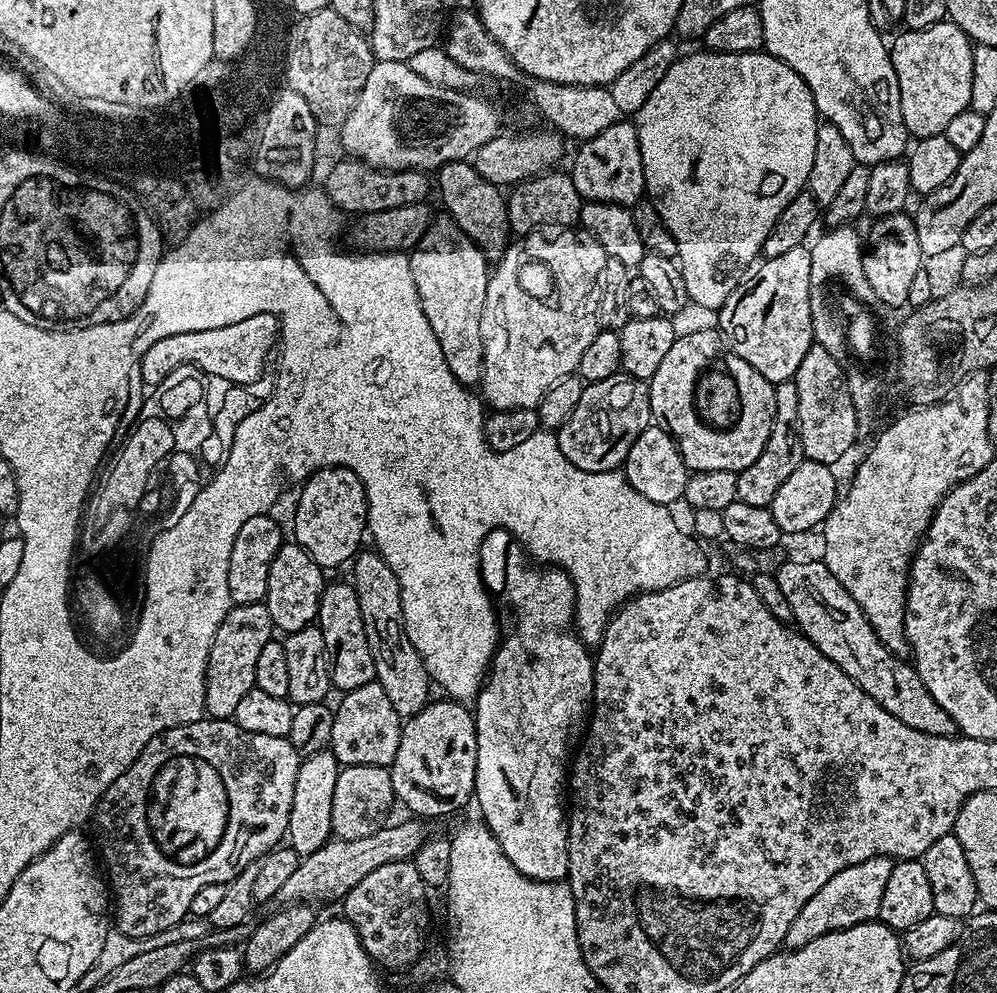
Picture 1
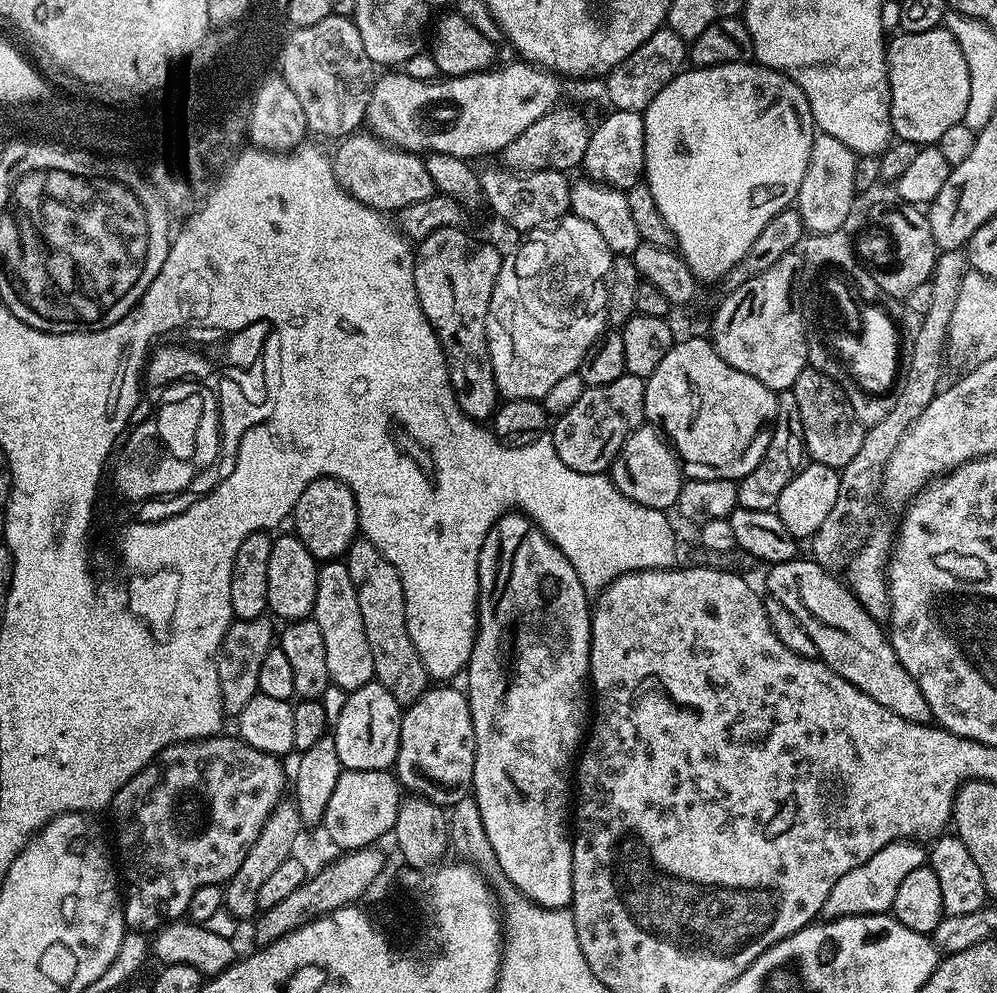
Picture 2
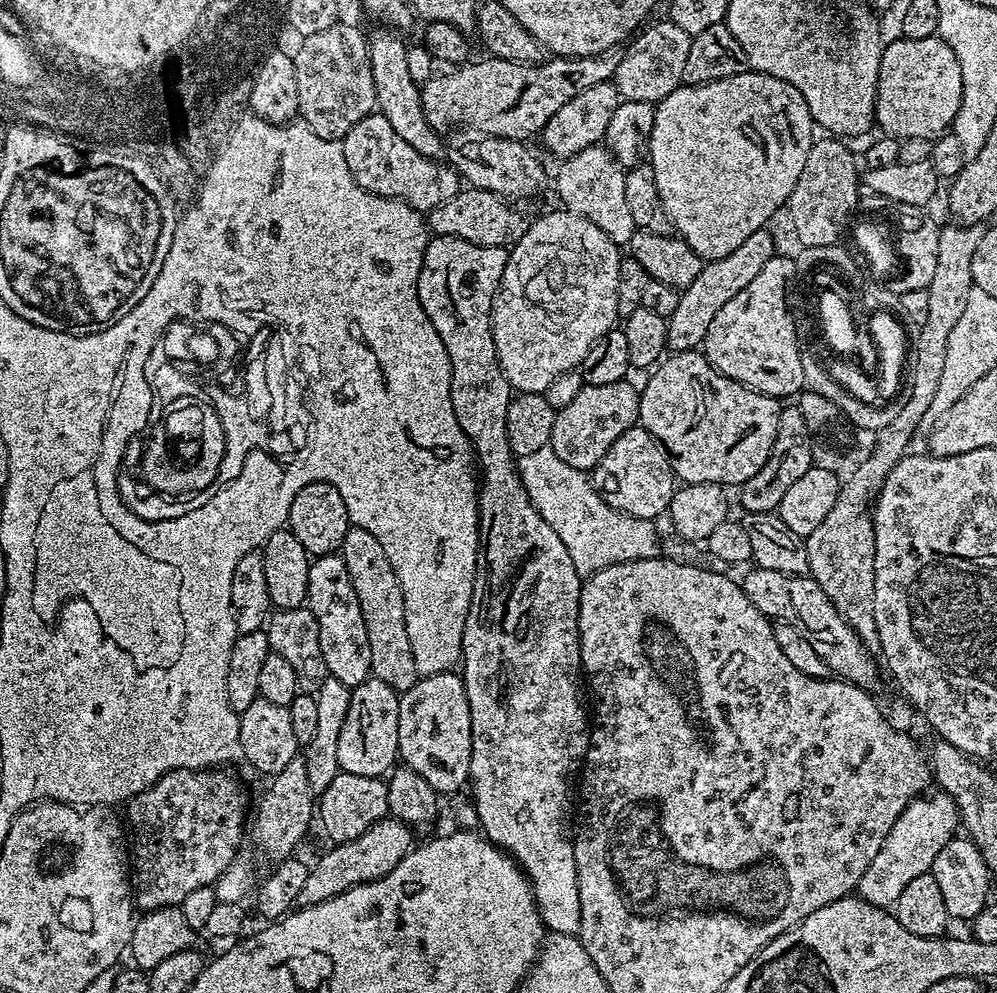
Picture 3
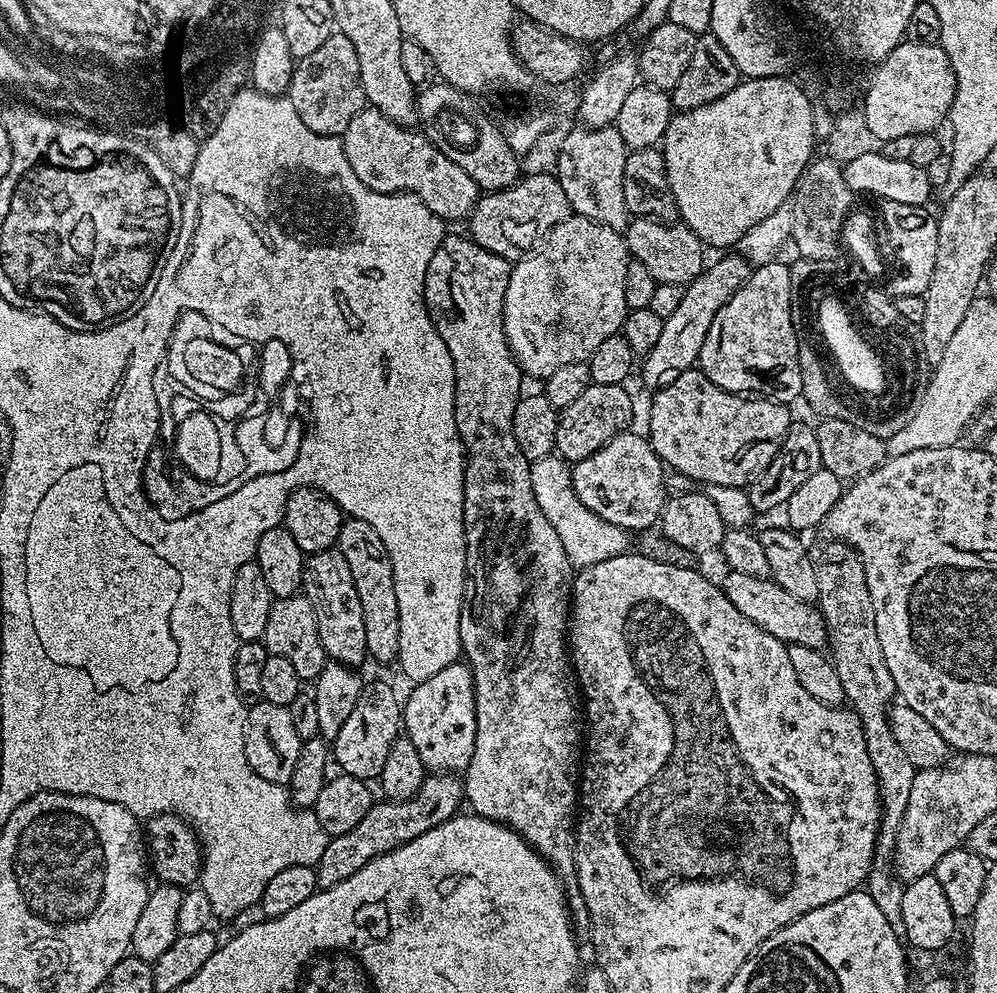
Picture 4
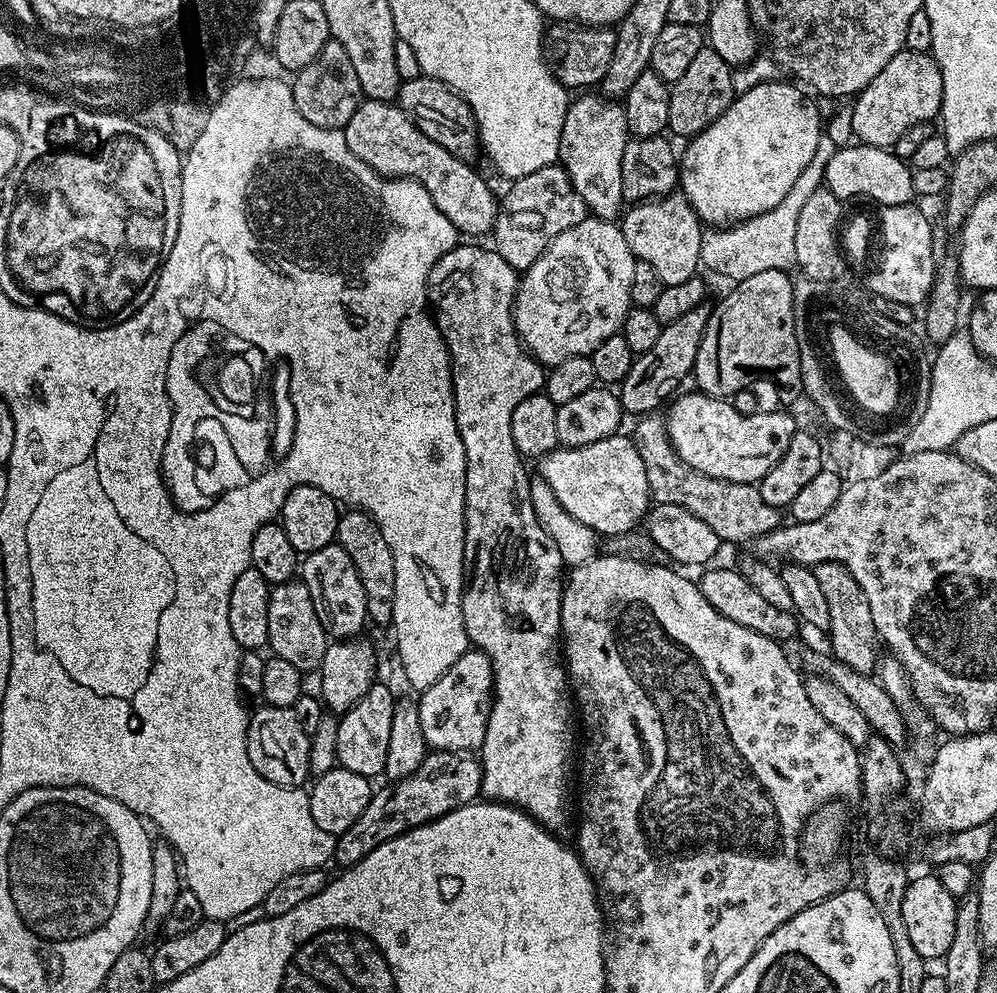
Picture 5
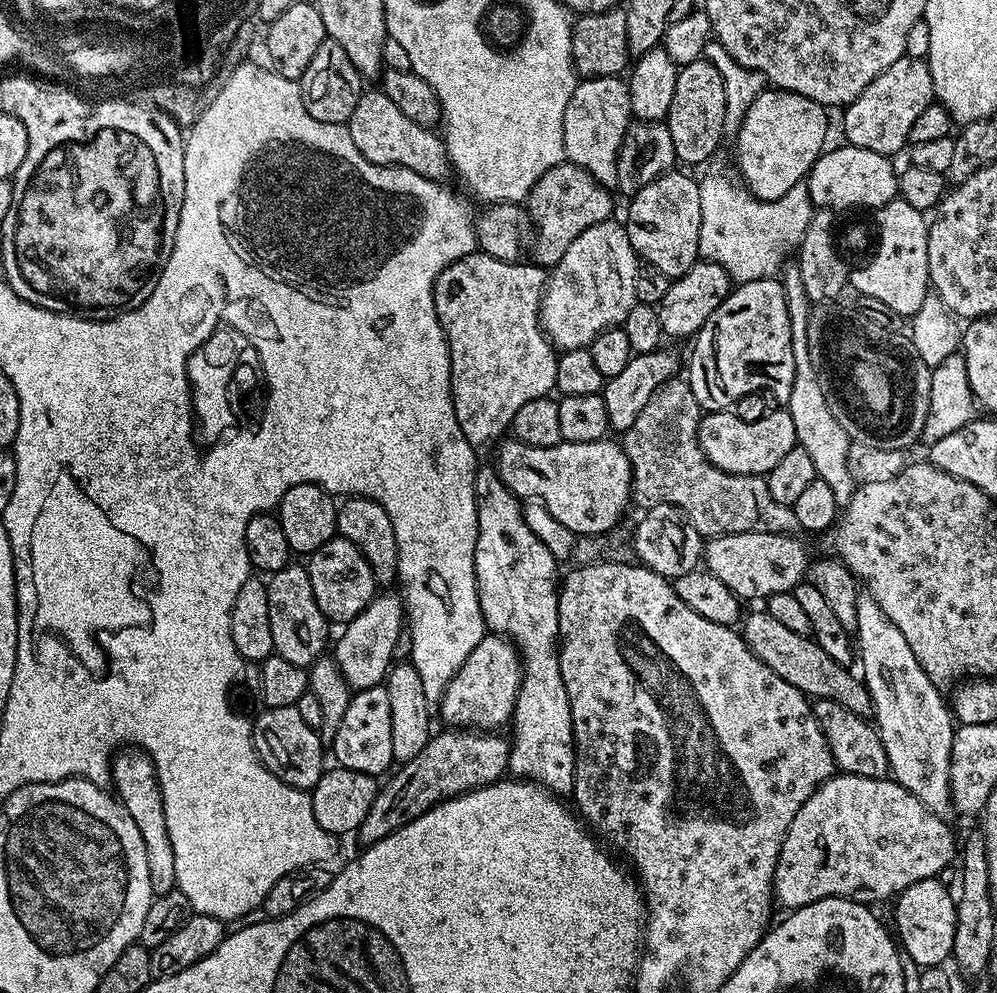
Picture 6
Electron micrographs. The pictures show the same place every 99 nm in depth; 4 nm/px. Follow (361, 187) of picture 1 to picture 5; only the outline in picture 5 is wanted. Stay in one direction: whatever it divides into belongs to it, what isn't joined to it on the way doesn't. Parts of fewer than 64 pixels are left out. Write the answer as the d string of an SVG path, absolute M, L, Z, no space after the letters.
M361 99L358 110L354 110L354 118L342 129L342 139L346 146L364 164L365 169L376 172L379 176L386 176L398 180L416 180L422 188L428 191L428 196L434 202L450 222L454 222L457 233L468 238L480 238L493 231L496 226L498 213L498 196L492 193L492 188L472 169L473 165L467 160L461 160L459 156L450 154L434 138L426 138L422 130L418 130L416 123L409 118L395 103L386 100Z

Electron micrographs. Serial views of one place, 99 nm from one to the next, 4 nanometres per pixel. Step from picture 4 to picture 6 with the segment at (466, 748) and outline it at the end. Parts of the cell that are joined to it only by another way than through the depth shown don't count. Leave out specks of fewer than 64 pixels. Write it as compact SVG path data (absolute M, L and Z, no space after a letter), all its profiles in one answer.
M485 634L482 642L470 650L470 658L462 662L458 674L449 680L443 698L438 702L438 716L445 720L445 725L456 730L500 730L512 719L512 711L516 705L516 695L520 689L522 675L522 657L511 640L495 634Z

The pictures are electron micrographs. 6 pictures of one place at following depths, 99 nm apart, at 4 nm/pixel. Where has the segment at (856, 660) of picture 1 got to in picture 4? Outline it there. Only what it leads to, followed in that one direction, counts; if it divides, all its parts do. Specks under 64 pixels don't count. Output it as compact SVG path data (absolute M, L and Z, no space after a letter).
M729 571L727 575L728 577L722 580L726 598L734 604L739 613L746 614L750 622L762 626L766 634L774 634L774 638L784 641L787 645L801 644L823 649L829 643L828 628L815 603L799 601L771 578L754 578L750 574L738 574L733 571Z

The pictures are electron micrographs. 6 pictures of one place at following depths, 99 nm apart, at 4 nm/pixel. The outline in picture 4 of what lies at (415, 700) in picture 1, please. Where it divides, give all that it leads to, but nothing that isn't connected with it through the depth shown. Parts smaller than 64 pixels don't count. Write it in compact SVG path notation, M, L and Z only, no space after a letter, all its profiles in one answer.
M345 519L340 525L340 533L336 539L335 547L340 549L340 552L346 558L346 563L350 566L350 574L354 577L354 590L358 590L358 599L362 601L362 619L366 621L366 646L368 647L369 657L374 661L377 660L380 664L388 664L397 659L400 655L398 650L398 594L394 594L394 570L390 562L390 554L386 554L386 545L382 543L382 538L378 538L378 534L374 531L367 522L361 520Z

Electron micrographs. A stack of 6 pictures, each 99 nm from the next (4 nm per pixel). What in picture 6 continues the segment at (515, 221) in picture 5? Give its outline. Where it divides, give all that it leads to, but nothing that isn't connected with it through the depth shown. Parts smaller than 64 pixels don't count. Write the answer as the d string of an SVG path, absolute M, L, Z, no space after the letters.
M565 162L546 170L546 174L542 174L542 178L532 185L526 201L530 228L534 233L530 244L531 259L541 266L555 266L582 230L590 230L590 226L598 226L613 215L612 195L609 189L603 188L577 164Z

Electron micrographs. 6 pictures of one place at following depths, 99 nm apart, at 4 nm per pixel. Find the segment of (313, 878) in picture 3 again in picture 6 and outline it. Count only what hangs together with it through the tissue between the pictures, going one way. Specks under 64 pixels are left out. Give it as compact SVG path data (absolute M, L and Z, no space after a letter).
M492 730L444 731L448 732L437 731L433 735L418 758L408 764L400 764L387 777L388 785L384 784L379 789L369 813L359 826L361 845L377 844L410 821L429 815L441 802L475 793L477 788L496 783L508 772L510 744L505 737L503 740L500 734Z

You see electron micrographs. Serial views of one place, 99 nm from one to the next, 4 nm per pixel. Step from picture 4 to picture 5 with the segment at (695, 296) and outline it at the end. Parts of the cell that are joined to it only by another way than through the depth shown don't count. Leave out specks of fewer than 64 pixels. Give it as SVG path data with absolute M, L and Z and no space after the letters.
M699 304L697 308L690 310L690 314L682 314L682 318L663 325L658 334L658 342L654 342L653 348L639 353L633 359L626 378L618 385L620 406L625 413L632 415L633 412L633 417L636 418L655 413L659 409L656 407L677 391L675 388L679 386L680 379L695 369L698 346L702 342L702 334L708 325L709 315L709 305Z

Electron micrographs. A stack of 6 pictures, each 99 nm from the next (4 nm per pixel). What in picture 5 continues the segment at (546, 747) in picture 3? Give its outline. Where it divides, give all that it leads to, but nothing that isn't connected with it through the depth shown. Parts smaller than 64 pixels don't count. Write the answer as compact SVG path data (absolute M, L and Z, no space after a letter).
M463 242L457 243L449 252L446 252L441 260L437 262L434 267L430 270L428 275L428 302L429 305L434 309L434 319L436 325L440 327L440 333L442 338L446 342L448 347L448 357L452 360L452 389L454 390L454 398L456 399L456 425L458 426L458 434L462 438L462 446L464 447L464 453L466 454L466 506L464 507L464 559L470 565L470 579L466 584L466 591L462 598L462 618L464 619L464 625L466 626L466 634L468 635L469 645L473 649L485 652L490 658L492 663L492 695L494 697L492 702L492 709L490 710L490 718L488 719L488 725L486 726L486 738L484 739L484 745L478 749L478 759L480 765L483 768L482 772L482 786L480 787L483 799L488 802L495 802L497 804L511 804L514 808L520 808L527 816L532 816L538 821L545 830L553 834L564 834L564 831L568 828L568 775L573 775L574 772L574 760L572 764L572 720L574 724L574 700L570 695L570 681L568 679L568 673L565 665L562 663L562 633L560 630L560 607L562 606L562 596L564 594L564 585L566 566L562 562L562 554L558 554L558 546L554 546L554 538L552 533L547 528L542 526L540 521L540 513L537 505L534 503L534 484L530 479L528 481L528 472L524 469L525 461L522 459L520 451L514 446L514 434L512 433L512 419L514 418L514 410L518 410L518 402L526 402L526 398L537 395L544 387L544 381L546 379L546 368L545 365L541 364L523 344L520 343L520 336L516 333L516 323L512 317L512 308L516 305L516 289L518 287L518 272L517 269L510 266L510 262L506 262L506 258L499 256L491 247L479 248L479 243L476 242Z

